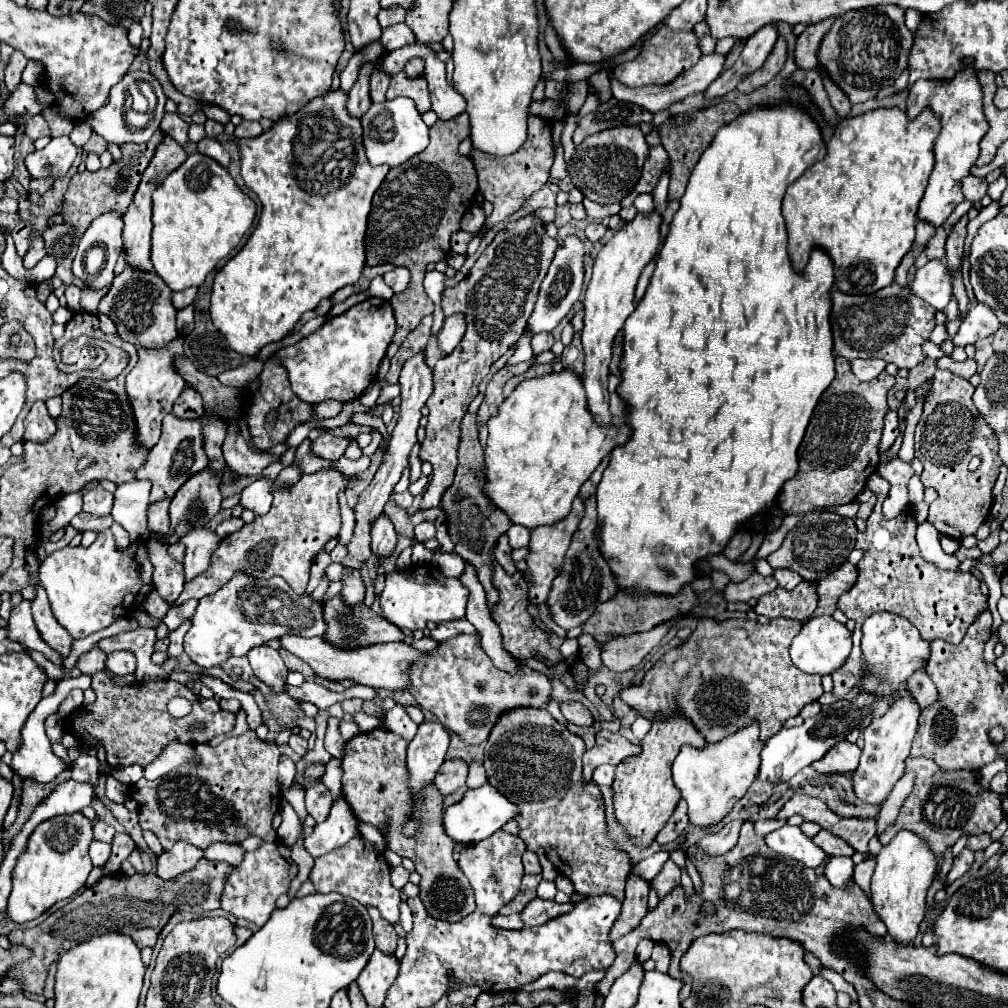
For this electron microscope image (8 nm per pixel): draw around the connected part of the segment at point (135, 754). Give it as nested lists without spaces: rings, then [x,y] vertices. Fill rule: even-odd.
[[[94,674],[94,692],[98,696],[96,702],[92,706],[84,706],[74,714],[70,714],[64,720],[64,730],[74,734],[76,738],[80,738],[84,730],[90,732],[94,746],[98,742],[104,744],[106,760],[110,766],[140,764],[144,768],[152,760],[156,760],[166,742],[174,738],[206,744],[210,738],[230,732],[234,724],[234,714],[226,710],[220,710],[218,718],[180,718],[180,720],[168,718],[166,704],[172,696],[184,696],[196,704],[196,696],[184,684],[170,678],[160,682],[134,682],[130,686],[118,686],[106,674]],[[198,724],[204,726],[202,732],[194,730],[194,726]]]

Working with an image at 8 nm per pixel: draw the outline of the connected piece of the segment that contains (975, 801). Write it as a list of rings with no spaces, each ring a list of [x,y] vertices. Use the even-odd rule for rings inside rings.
[[[908,758],[904,772],[916,774],[914,788],[904,800],[896,822],[878,836],[882,844],[888,844],[898,830],[908,828],[930,842],[930,848],[934,850],[940,862],[946,846],[952,846],[956,838],[960,838],[960,834],[992,832],[1004,820],[1000,796],[990,790],[980,790],[974,772],[966,772],[966,770],[944,772],[932,760],[926,758]]]

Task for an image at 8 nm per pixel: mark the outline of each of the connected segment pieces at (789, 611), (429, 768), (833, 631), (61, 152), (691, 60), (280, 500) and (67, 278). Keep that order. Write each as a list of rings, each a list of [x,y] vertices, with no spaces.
[[[800,582],[794,590],[776,588],[758,598],[754,612],[768,616],[768,618],[794,618],[794,620],[808,620],[816,610],[818,594],[810,582]]]
[[[426,720],[418,726],[414,740],[408,744],[408,770],[414,794],[434,780],[440,764],[444,762],[448,742],[450,734],[440,722]]]
[[[812,616],[802,626],[802,630],[796,634],[796,638],[792,640],[790,658],[792,658],[794,666],[800,668],[802,672],[822,676],[822,674],[830,674],[838,666],[842,666],[850,654],[850,648],[852,648],[852,632],[844,624],[836,622],[832,616]]]
[[[60,136],[60,138],[52,138],[46,144],[46,148],[34,150],[32,154],[28,154],[24,164],[32,178],[48,178],[50,176],[54,180],[60,180],[70,170],[76,154],[78,154],[78,150],[70,142],[70,138]]]
[[[660,26],[654,34],[650,34],[644,44],[640,54],[624,64],[614,66],[612,74],[618,82],[626,84],[628,88],[638,88],[638,86],[648,86],[648,84],[668,84],[672,82],[678,74],[686,72],[700,60],[700,48],[698,40],[692,32],[672,32],[666,26]]]
[[[324,434],[312,442],[310,450],[314,456],[328,460],[332,466],[328,470],[304,474],[292,486],[278,488],[274,492],[276,496],[274,496],[272,510],[266,516],[258,516],[254,518],[254,522],[244,524],[234,534],[226,536],[216,548],[216,552],[212,554],[210,568],[204,574],[192,578],[192,582],[186,582],[182,594],[174,604],[182,604],[190,598],[200,600],[204,594],[216,592],[220,586],[224,586],[224,582],[228,582],[228,578],[232,578],[234,570],[244,570],[254,578],[282,576],[296,594],[306,592],[312,560],[326,546],[330,538],[336,538],[340,534],[342,518],[340,518],[338,496],[348,488],[356,486],[358,482],[358,476],[344,476],[334,468],[334,464],[346,450],[344,438],[334,434]]]
[[[158,128],[152,138],[148,140],[148,144],[124,144],[120,146],[120,152],[122,152],[122,158],[120,160],[114,160],[108,168],[100,168],[96,172],[82,172],[82,174],[74,174],[74,178],[70,180],[70,186],[68,186],[68,192],[64,194],[64,204],[62,204],[62,216],[64,216],[64,222],[62,224],[56,224],[52,226],[50,230],[44,232],[44,242],[46,242],[46,252],[50,256],[56,258],[58,262],[58,268],[56,268],[56,276],[64,282],[64,284],[78,284],[82,288],[82,300],[80,300],[80,306],[82,310],[86,312],[98,312],[98,304],[102,300],[102,296],[108,292],[106,288],[96,292],[96,290],[84,290],[82,282],[78,278],[72,276],[72,270],[70,270],[70,262],[74,260],[74,250],[76,250],[76,244],[80,242],[84,230],[92,224],[94,218],[98,218],[100,214],[104,214],[104,210],[120,210],[120,214],[126,212],[126,208],[130,206],[132,198],[134,198],[134,192],[138,190],[138,184],[140,184],[140,178],[156,150],[156,146],[160,144],[164,132]]]

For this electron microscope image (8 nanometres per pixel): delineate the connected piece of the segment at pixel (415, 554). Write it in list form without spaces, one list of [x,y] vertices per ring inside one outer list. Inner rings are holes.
[[[416,543],[412,547],[411,561],[413,565],[430,564],[432,558],[433,552],[426,549],[423,543]]]

